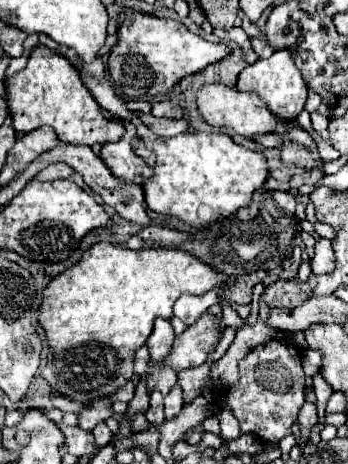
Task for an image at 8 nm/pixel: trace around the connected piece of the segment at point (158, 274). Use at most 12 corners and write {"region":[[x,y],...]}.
{"region":[[94,244],[44,288],[58,394],[94,400],[184,292],[226,284],[180,248]]}

